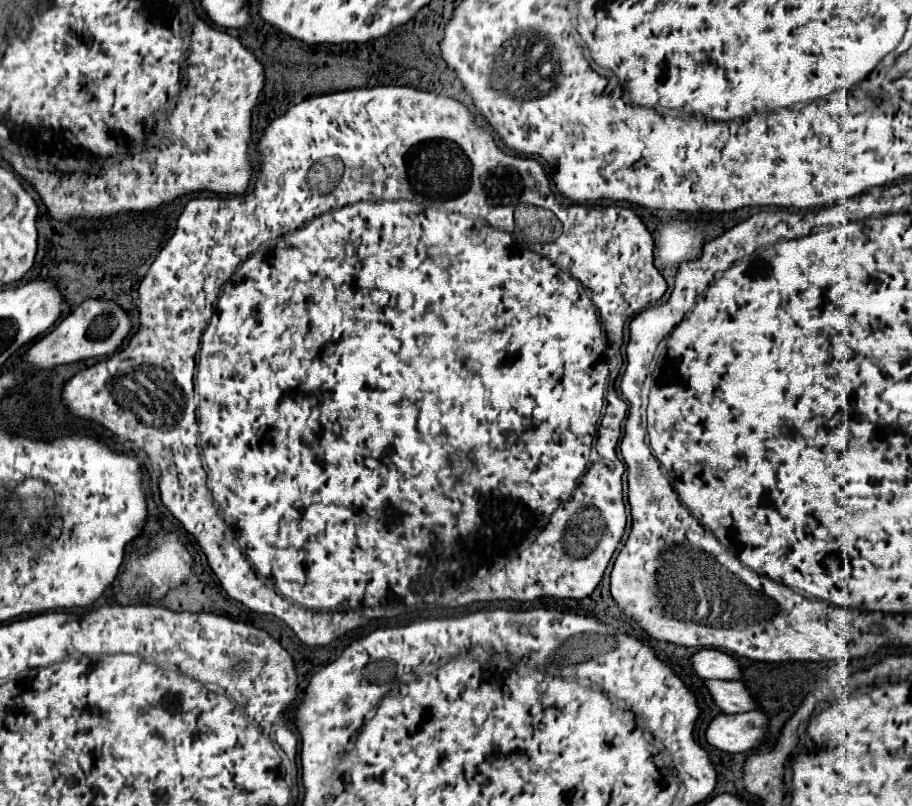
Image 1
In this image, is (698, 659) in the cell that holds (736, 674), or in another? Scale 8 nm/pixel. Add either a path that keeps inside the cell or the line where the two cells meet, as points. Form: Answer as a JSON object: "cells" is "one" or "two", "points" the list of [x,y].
{"cells":"one","points":[[717,663]]}

